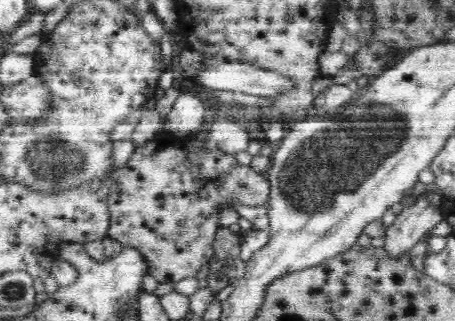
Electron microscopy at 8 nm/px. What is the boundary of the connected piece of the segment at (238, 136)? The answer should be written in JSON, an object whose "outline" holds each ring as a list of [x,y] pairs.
{"outline":[[[221,115],[210,124],[208,135],[204,138],[204,148],[235,154],[246,151],[251,140],[253,137],[249,134],[249,130]]]}

